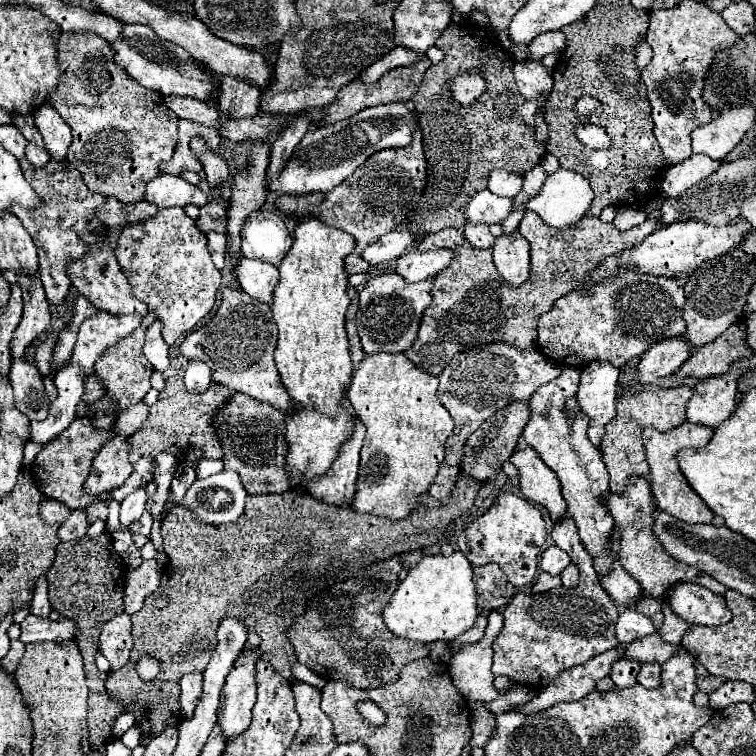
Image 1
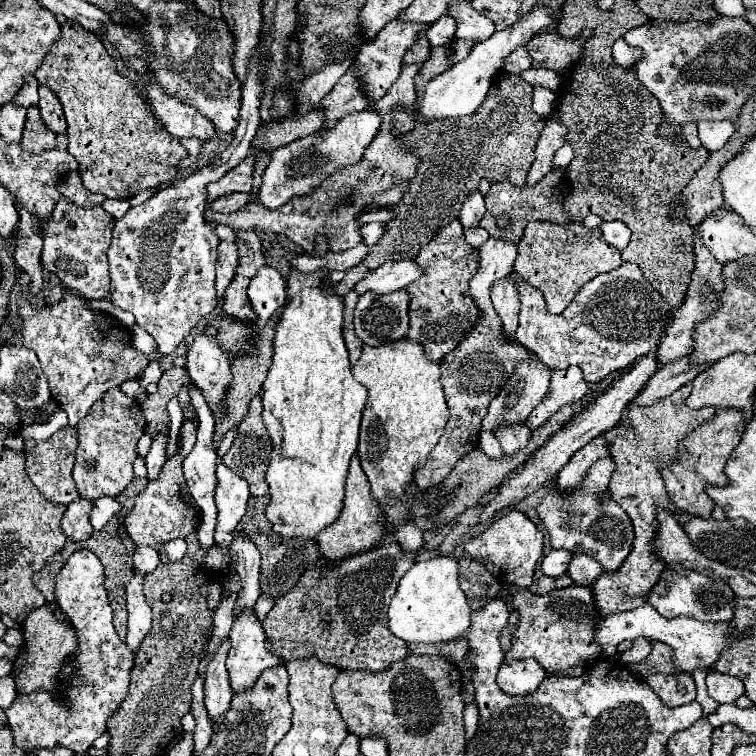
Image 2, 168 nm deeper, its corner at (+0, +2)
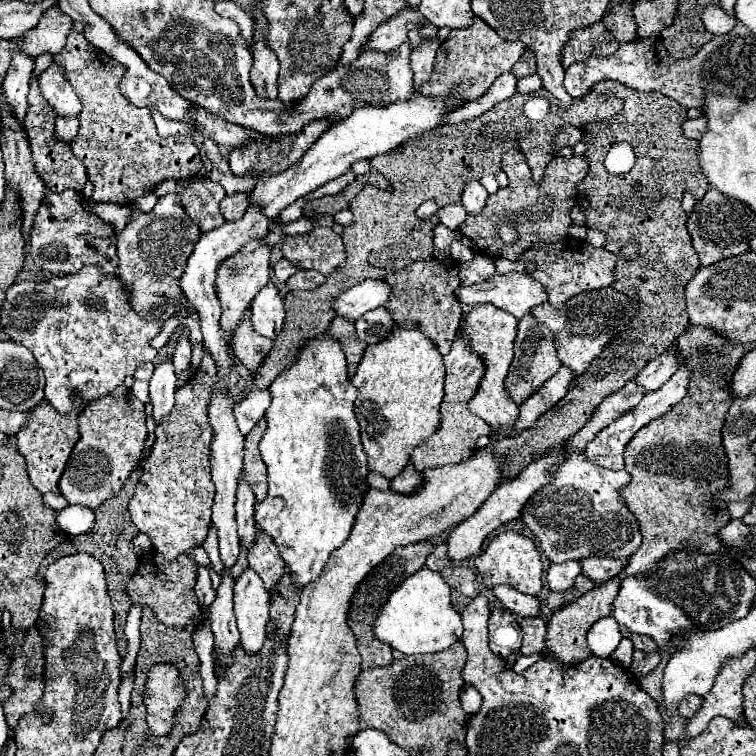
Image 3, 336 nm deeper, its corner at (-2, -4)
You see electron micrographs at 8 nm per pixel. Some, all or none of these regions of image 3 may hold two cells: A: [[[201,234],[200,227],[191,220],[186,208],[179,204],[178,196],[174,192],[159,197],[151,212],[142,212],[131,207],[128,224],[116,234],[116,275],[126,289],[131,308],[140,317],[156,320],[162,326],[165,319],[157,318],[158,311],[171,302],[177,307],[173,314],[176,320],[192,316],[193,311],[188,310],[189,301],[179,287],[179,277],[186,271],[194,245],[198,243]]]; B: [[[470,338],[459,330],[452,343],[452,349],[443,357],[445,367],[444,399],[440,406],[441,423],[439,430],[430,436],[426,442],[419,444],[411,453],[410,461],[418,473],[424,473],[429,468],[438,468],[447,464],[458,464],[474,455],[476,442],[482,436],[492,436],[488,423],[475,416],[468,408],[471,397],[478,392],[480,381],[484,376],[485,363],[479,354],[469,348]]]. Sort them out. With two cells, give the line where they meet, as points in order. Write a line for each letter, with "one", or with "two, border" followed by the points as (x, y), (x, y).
A: one
B: one

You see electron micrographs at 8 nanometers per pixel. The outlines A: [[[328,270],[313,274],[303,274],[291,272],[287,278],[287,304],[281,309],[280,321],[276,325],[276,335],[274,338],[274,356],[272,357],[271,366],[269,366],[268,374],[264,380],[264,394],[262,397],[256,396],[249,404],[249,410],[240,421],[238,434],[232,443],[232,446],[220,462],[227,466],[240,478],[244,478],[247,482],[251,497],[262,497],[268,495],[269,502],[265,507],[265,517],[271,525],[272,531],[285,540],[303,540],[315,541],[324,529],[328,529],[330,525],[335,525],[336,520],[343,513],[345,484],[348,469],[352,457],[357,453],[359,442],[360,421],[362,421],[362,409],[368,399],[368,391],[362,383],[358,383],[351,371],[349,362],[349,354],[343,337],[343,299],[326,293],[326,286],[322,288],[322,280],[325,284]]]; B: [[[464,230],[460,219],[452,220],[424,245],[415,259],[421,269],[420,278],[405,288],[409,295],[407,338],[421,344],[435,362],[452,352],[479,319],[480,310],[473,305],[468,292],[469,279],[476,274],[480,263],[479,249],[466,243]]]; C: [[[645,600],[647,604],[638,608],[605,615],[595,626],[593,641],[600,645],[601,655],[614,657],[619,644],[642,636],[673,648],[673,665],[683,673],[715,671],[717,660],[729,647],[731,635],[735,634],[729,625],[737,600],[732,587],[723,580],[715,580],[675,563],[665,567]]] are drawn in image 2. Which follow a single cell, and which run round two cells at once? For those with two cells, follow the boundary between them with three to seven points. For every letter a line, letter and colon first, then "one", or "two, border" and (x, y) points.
A: two, border (262, 397), (261, 419), (270, 439), (270, 456), (264, 477), (267, 483), (268, 494)
B: one
C: two, border (647, 604), (651, 605), (664, 617), (690, 615), (701, 621), (723, 620), (728, 622)

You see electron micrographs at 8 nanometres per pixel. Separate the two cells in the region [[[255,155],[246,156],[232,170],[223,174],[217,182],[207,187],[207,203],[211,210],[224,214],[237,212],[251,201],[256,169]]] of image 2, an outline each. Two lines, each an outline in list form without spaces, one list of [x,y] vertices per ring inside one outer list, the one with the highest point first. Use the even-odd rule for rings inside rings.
[[[255,155],[246,156],[232,170],[223,174],[220,180],[210,183],[207,187],[208,205],[219,196],[231,194],[231,192],[252,194],[254,189],[253,174],[255,173],[256,163]]]
[[[231,192],[231,194],[219,196],[219,198],[214,199],[209,206],[211,207],[211,210],[229,214],[241,210],[241,208],[251,200],[251,194],[246,194],[244,192]]]

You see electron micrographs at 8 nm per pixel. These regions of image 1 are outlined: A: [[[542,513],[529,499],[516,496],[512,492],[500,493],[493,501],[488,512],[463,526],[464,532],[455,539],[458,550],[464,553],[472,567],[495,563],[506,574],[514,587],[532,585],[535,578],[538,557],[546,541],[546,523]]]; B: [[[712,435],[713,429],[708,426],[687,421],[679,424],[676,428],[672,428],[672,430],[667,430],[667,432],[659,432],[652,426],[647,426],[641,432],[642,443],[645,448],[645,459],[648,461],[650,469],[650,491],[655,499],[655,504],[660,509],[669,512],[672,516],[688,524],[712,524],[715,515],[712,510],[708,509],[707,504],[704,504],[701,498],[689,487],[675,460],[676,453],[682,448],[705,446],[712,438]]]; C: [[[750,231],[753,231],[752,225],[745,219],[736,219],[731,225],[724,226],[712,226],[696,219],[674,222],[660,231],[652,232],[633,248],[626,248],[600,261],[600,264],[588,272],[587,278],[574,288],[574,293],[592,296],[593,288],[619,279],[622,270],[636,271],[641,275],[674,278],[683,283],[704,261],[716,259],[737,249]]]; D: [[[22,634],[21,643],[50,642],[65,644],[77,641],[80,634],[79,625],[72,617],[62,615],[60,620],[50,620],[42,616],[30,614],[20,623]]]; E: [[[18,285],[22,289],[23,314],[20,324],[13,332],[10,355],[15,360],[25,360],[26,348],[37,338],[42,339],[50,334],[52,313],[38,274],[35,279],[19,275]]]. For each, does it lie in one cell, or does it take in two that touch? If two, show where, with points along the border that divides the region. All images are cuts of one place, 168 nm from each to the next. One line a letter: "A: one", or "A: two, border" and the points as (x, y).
A: one
B: one
C: one
D: one
E: one

